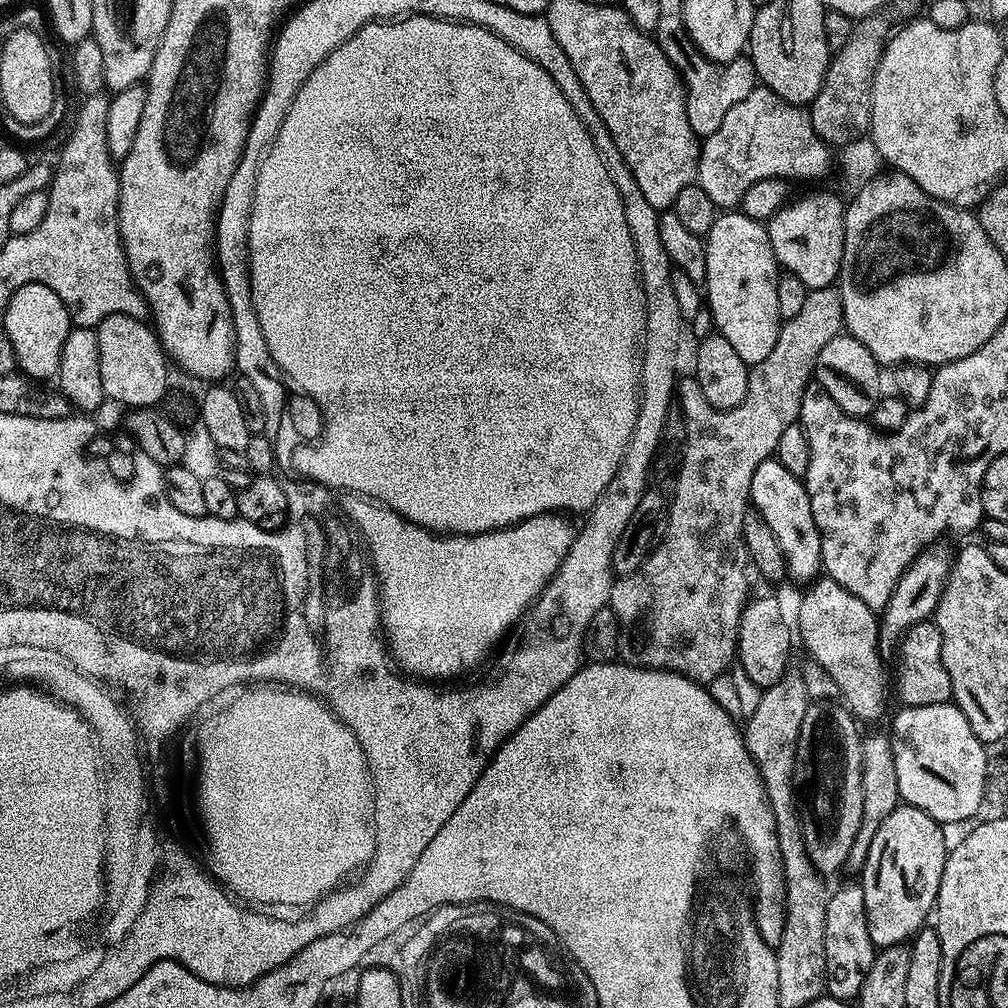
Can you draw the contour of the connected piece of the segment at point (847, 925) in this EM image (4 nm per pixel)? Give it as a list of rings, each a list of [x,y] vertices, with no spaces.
[[[859,882],[844,884],[833,891],[826,902],[826,928],[822,930],[822,946],[826,950],[826,970],[824,971],[824,990],[835,1000],[855,1001],[860,995],[862,982],[866,982],[866,974],[870,974],[870,966],[877,954],[876,943],[870,938],[870,930],[866,926],[866,898]]]

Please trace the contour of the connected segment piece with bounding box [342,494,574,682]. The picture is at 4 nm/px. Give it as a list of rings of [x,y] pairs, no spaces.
[[[349,495],[342,504],[343,511],[349,521],[354,525],[355,531],[359,533],[365,541],[372,543],[370,548],[370,563],[378,577],[378,587],[382,597],[382,632],[386,637],[386,643],[394,657],[395,663],[399,665],[405,673],[416,678],[427,678],[429,681],[439,681],[439,676],[460,676],[463,672],[468,672],[496,643],[500,640],[500,635],[519,621],[528,607],[534,603],[537,596],[544,588],[545,584],[552,579],[552,575],[558,570],[558,566],[566,558],[574,539],[574,528],[567,524],[565,517],[560,514],[549,514],[546,516],[531,516],[529,520],[522,520],[518,524],[513,524],[511,528],[496,528],[492,532],[480,532],[476,536],[454,536],[451,534],[437,534],[428,531],[427,528],[420,528],[414,522],[402,518],[394,510],[390,510],[384,504],[377,504],[375,500],[368,499],[367,496]]]

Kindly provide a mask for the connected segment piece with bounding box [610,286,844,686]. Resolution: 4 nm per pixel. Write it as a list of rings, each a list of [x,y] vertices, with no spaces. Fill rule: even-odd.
[[[835,287],[813,288],[806,294],[806,302],[802,305],[802,310],[794,318],[783,321],[780,325],[778,342],[774,342],[774,350],[770,350],[770,358],[762,358],[762,362],[751,365],[748,373],[748,393],[742,403],[736,408],[725,408],[723,410],[715,408],[702,394],[702,386],[698,386],[695,375],[681,375],[676,382],[674,393],[675,403],[678,405],[678,411],[684,420],[685,426],[685,444],[681,466],[674,479],[676,493],[671,493],[670,507],[668,509],[668,525],[664,531],[664,539],[652,549],[652,553],[642,562],[642,566],[634,574],[621,576],[612,585],[612,594],[610,597],[610,606],[618,618],[621,629],[632,639],[632,648],[628,646],[621,647],[619,659],[623,663],[631,664],[637,668],[659,668],[662,672],[677,672],[679,676],[685,676],[688,680],[694,680],[701,686],[707,686],[714,678],[725,675],[732,668],[737,659],[736,639],[740,629],[740,615],[745,604],[750,599],[748,593],[748,572],[750,576],[750,561],[746,542],[742,538],[742,522],[750,510],[750,481],[754,479],[754,470],[763,460],[771,460],[775,457],[778,438],[782,438],[786,426],[797,423],[800,419],[800,407],[802,406],[802,394],[804,388],[813,379],[818,362],[818,354],[826,347],[826,342],[830,338],[841,335],[844,328],[844,311],[842,310],[842,298]]]

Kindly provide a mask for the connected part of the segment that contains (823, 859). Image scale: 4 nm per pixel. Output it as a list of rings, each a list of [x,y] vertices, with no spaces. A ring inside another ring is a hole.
[[[812,702],[809,703],[806,710],[806,718],[802,718],[802,730],[798,734],[798,742],[796,743],[796,765],[792,771],[792,782],[795,791],[798,793],[798,815],[800,818],[800,830],[802,832],[802,842],[804,843],[806,854],[813,867],[821,876],[831,877],[831,872],[836,872],[840,867],[848,864],[848,855],[854,846],[854,838],[858,836],[858,826],[862,826],[862,732],[859,732],[857,721],[847,708],[836,702]]]

